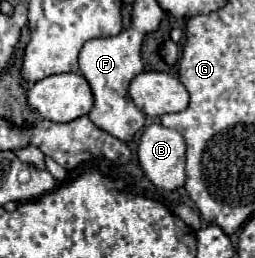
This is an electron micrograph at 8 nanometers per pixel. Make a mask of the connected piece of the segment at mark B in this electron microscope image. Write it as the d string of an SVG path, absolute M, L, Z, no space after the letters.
M149 125L137 147L137 159L143 173L159 189L179 189L185 183L185 141L175 129Z

